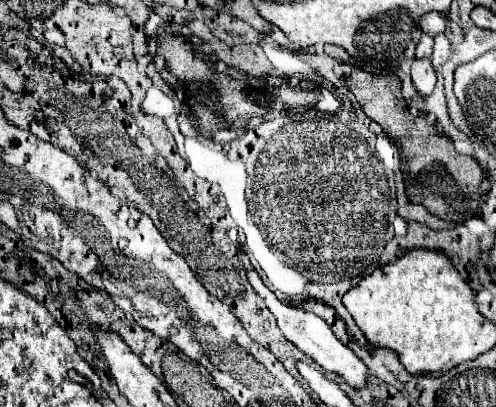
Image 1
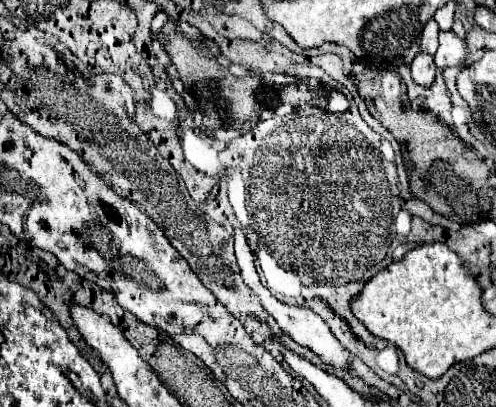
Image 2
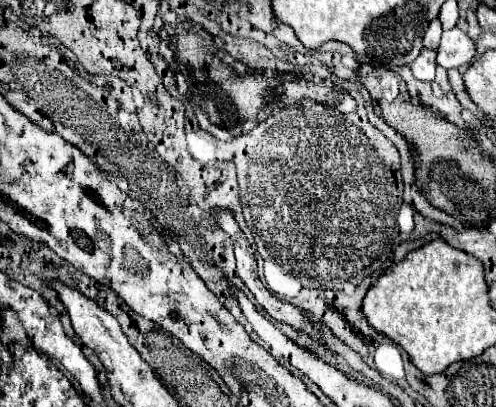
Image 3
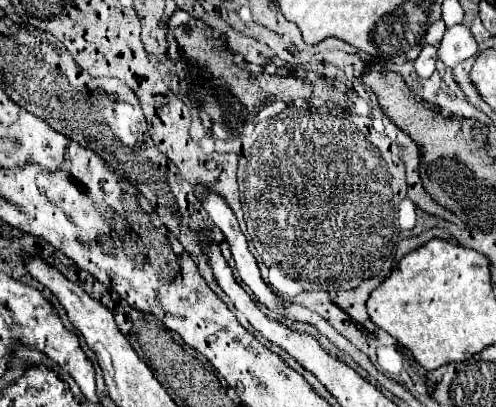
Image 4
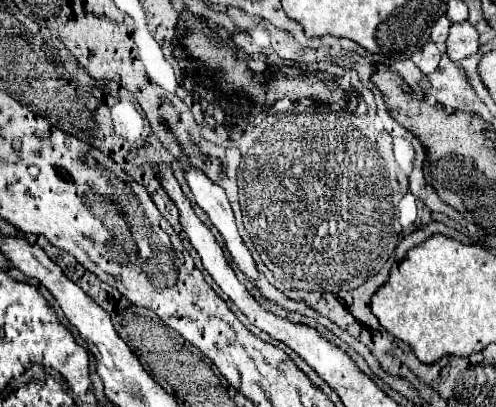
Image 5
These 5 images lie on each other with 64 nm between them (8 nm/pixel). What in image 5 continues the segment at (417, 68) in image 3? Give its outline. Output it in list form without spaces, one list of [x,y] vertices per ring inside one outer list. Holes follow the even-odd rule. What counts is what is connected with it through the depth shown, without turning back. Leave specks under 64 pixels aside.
[[[426,42],[424,48],[422,48],[422,52],[420,52],[420,62],[418,62],[420,72],[422,74],[432,74],[438,68],[440,58],[442,58],[442,46]]]

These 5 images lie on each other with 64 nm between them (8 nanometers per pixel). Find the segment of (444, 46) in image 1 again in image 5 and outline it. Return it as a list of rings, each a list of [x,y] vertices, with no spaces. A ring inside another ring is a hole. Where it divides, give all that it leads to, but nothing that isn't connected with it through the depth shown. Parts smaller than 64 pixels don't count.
[[[460,22],[450,26],[450,34],[446,40],[444,54],[452,62],[460,62],[466,56],[472,56],[478,52],[478,32],[470,22]]]

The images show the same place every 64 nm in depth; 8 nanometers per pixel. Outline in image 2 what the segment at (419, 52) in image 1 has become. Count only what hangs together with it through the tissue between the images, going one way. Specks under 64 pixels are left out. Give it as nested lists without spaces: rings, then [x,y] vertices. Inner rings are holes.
[[[430,20],[424,30],[422,30],[422,42],[420,42],[420,50],[426,54],[434,54],[436,52],[436,44],[438,44],[438,24],[434,20]]]

